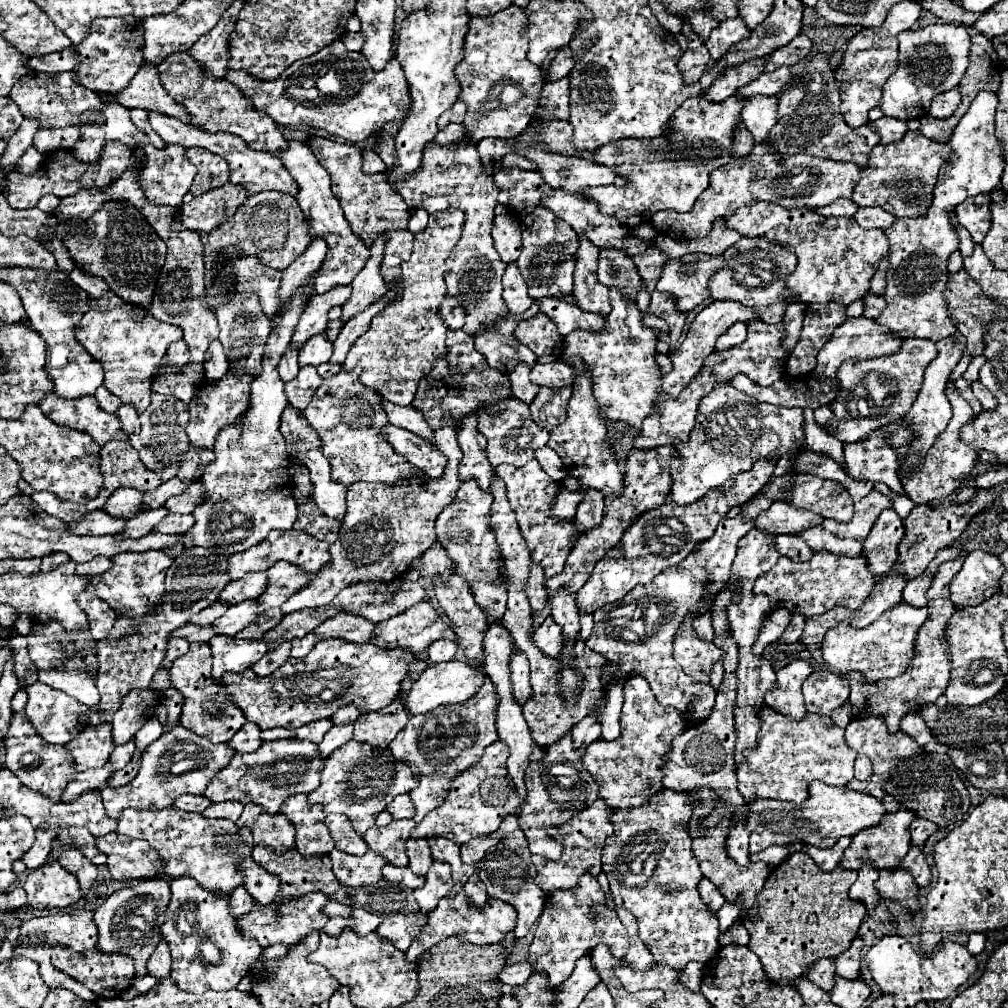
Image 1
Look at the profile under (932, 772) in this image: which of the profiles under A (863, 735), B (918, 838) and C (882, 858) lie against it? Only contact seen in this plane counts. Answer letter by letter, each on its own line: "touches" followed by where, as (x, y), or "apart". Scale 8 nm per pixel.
A: touches (893, 768)
B: touches (929, 821)
C: touches (910, 811)

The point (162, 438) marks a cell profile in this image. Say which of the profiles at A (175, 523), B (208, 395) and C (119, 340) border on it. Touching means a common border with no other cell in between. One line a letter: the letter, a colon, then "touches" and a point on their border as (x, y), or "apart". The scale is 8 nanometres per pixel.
A: apart
B: touches (187, 424)
C: touches (149, 404)

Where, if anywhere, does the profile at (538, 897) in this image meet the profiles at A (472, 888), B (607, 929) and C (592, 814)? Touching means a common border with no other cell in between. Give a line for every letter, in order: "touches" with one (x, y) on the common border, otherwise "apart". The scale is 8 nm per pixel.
A: touches (482, 881)
B: touches (543, 908)
C: touches (534, 877)

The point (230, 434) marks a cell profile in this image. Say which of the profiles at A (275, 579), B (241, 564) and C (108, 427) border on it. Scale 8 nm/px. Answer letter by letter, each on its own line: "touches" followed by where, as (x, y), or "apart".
A: apart
B: touches (261, 541)
C: apart

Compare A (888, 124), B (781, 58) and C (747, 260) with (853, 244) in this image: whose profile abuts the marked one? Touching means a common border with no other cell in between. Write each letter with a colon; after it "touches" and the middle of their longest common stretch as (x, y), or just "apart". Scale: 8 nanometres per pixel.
A: apart
B: apart
C: touches (786, 250)

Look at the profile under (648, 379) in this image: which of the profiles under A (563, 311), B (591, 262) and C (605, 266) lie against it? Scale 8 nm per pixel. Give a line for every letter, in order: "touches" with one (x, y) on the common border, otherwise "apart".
A: touches (587, 329)
B: touches (610, 303)
C: touches (622, 297)

